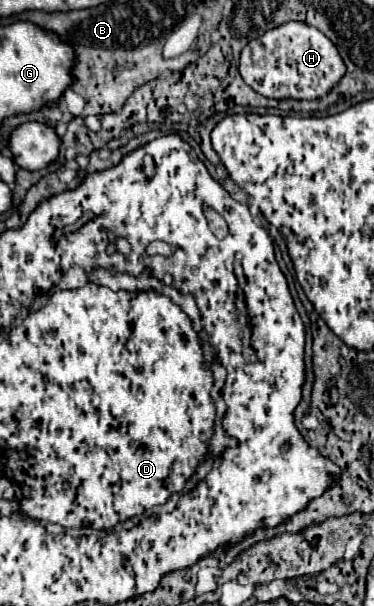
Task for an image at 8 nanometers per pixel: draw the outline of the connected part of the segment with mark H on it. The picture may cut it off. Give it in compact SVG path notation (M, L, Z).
M289 21L265 31L243 47L239 73L249 87L269 99L319 99L339 83L345 67L337 47L319 29L301 21Z

